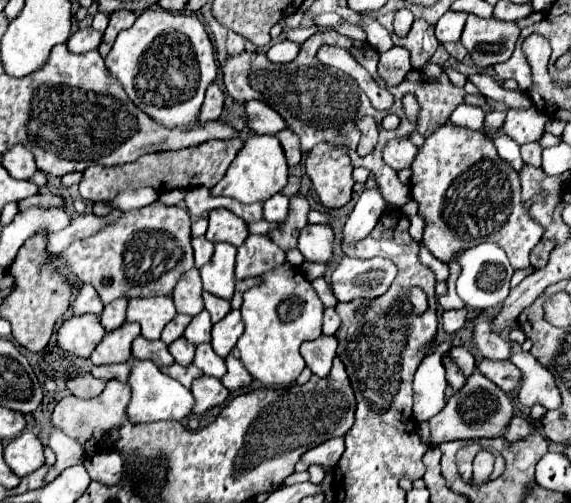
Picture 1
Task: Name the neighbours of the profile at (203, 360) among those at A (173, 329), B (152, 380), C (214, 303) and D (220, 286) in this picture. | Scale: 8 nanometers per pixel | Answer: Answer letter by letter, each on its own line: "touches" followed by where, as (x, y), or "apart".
A: apart
B: apart
C: apart
D: apart

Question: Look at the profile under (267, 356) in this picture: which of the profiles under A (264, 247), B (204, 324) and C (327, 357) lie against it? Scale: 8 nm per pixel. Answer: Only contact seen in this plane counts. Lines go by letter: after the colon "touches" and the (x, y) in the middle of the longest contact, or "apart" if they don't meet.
A: touches (271, 269)
B: apart
C: touches (302, 344)

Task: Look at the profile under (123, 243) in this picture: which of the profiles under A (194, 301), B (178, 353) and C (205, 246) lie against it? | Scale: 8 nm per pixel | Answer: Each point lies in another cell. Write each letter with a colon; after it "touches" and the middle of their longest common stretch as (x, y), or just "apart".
A: touches (180, 278)
B: apart
C: touches (193, 251)

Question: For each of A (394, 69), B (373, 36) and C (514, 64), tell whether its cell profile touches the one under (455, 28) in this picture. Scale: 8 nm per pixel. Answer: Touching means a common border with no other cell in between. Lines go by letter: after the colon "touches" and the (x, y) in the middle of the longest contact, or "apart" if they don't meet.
A: apart
B: apart
C: apart

